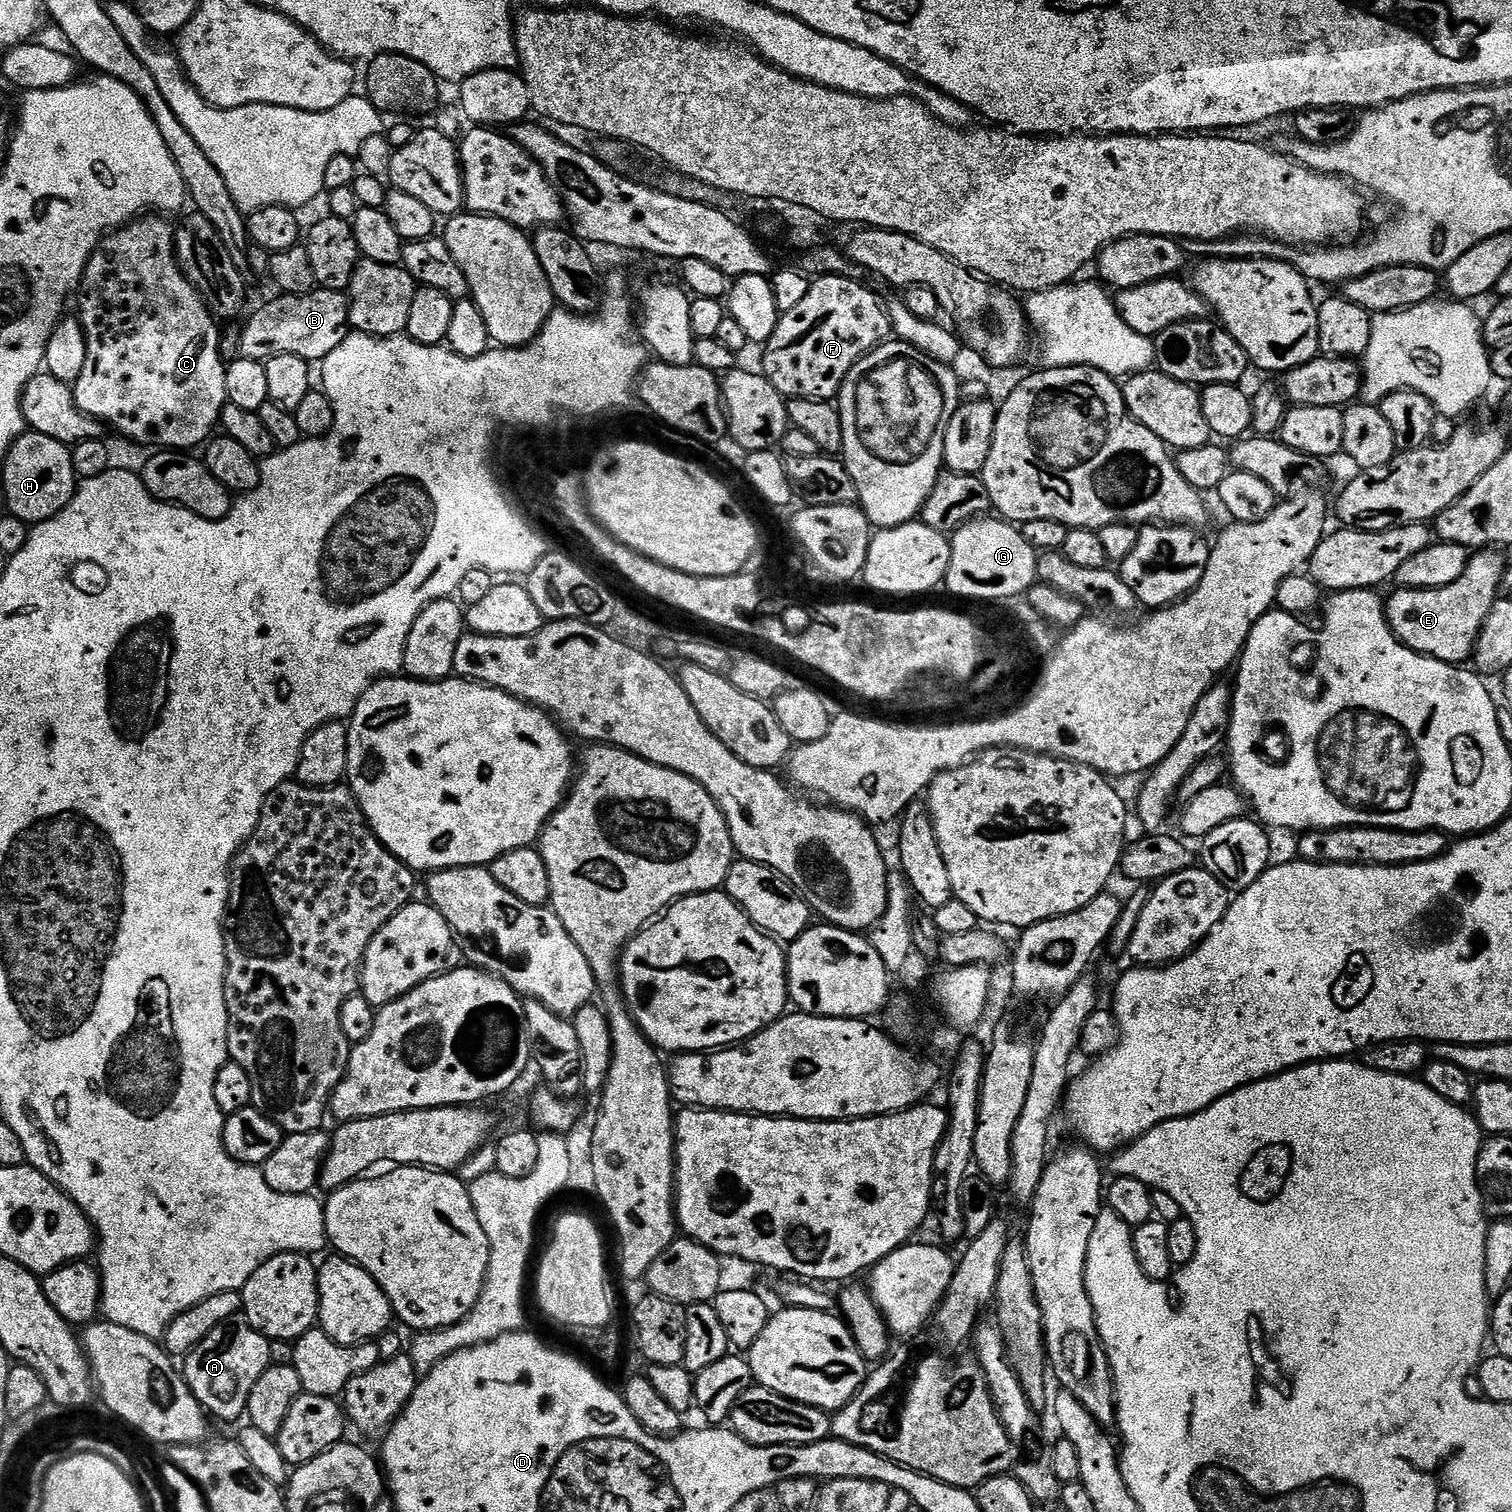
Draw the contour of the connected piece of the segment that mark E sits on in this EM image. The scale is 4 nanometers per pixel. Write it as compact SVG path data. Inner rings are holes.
M1480 550L1469 555L1462 578L1458 578L1458 582L1450 582L1450 586L1397 587L1396 593L1386 600L1388 624L1396 637L1410 650L1447 664L1460 666L1471 661L1476 650L1476 638L1497 602L1496 591L1504 580L1504 556L1500 552L1503 551Z

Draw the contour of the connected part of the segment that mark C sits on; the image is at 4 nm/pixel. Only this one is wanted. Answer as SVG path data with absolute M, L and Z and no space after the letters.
M145 214L138 216L134 220L129 220L127 224L120 225L119 228L107 233L104 239L101 240L100 245L92 251L92 257L88 260L88 265L84 268L84 278L78 285L78 296L80 292L80 313L78 319L81 326L84 328L84 341L86 342L86 362L82 366L82 374L78 377L74 385L74 395L76 397L76 404L88 416L92 416L95 420L99 420L101 425L112 428L117 428L122 435L128 440L133 440L136 444L153 444L151 447L156 450L196 450L201 447L213 435L212 427L215 429L220 422L220 411L223 410L225 404L228 403L228 395L226 394L226 382L224 381L224 370L226 367L225 361L220 361L220 332L217 321L214 319L208 307L204 304L204 299L201 298L196 287L189 282L184 271L180 269L180 262L176 258L176 237L174 235L173 225L167 224L165 217L160 214Z

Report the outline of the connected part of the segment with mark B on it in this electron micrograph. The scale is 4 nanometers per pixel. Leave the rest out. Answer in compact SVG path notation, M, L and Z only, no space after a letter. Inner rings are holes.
M320 288L304 296L277 297L262 305L241 330L239 355L243 359L263 361L266 354L285 352L309 362L320 362L349 336L348 298L344 292Z

